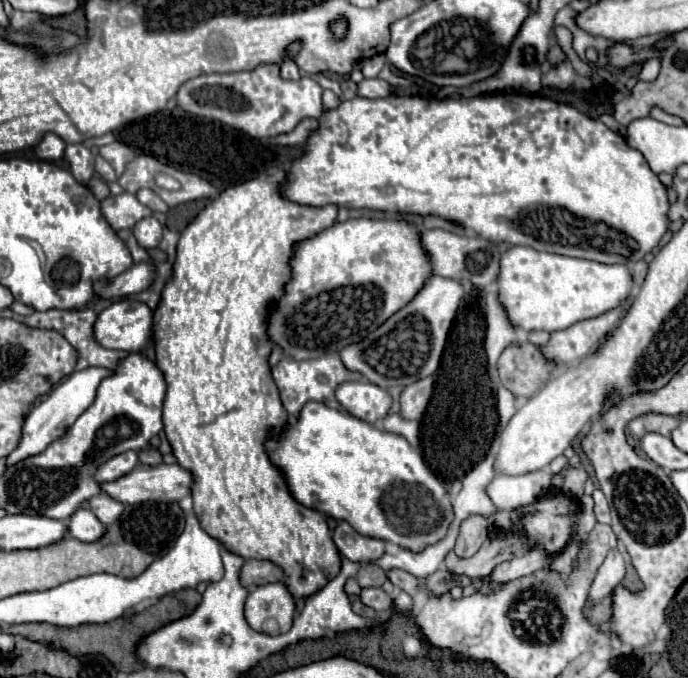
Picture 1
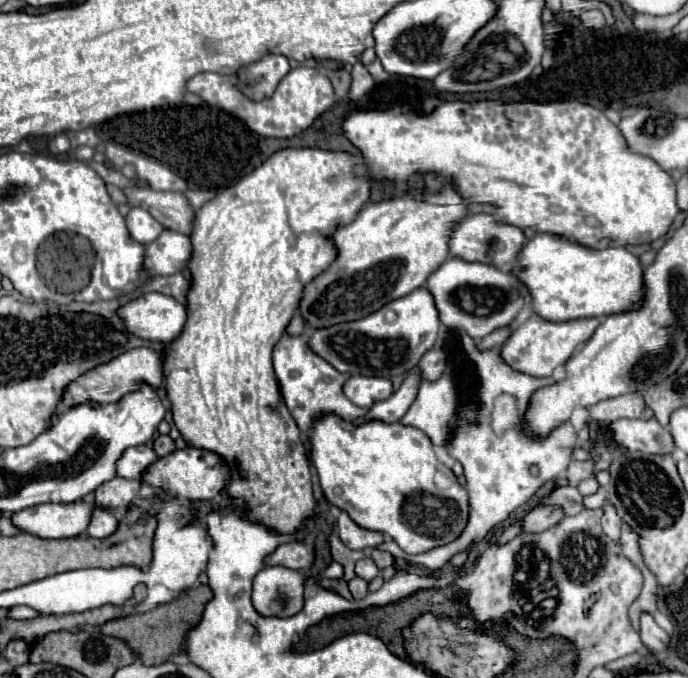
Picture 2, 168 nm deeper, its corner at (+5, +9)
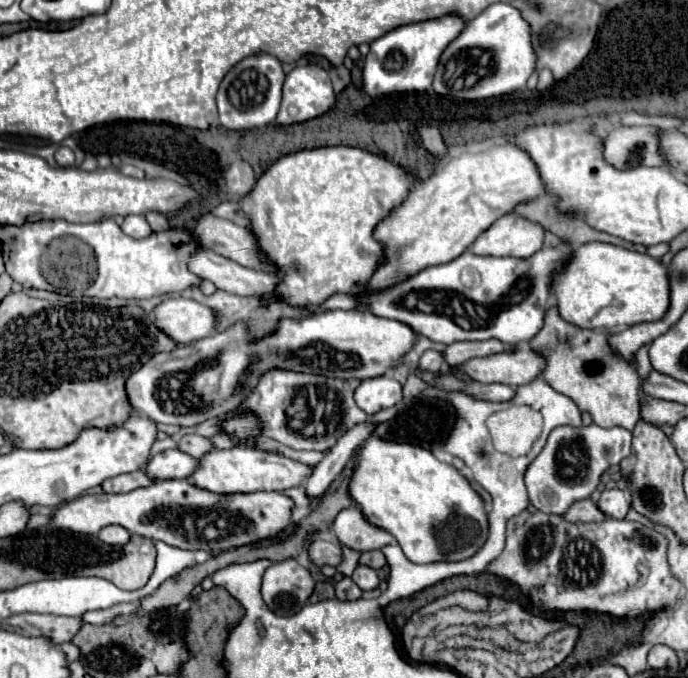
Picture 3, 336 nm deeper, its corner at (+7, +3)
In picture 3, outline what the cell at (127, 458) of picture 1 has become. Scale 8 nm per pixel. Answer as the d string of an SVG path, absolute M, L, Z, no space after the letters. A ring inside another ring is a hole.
M167 449L145 465L145 473L151 479L187 479L197 469L199 459L181 449Z

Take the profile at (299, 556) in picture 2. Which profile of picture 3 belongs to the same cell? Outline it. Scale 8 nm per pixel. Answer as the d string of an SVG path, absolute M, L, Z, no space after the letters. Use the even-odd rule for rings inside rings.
M317 539L317 543L313 543L313 547L309 547L309 559L317 567L323 567L323 565L337 567L343 561L343 549L339 543Z

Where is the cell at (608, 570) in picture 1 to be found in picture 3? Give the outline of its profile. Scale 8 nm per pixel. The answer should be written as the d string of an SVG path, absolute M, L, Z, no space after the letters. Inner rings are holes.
M621 489L603 491L597 505L601 507L601 511L605 511L613 519L623 519L629 511L629 499L627 499L625 491L621 491Z

